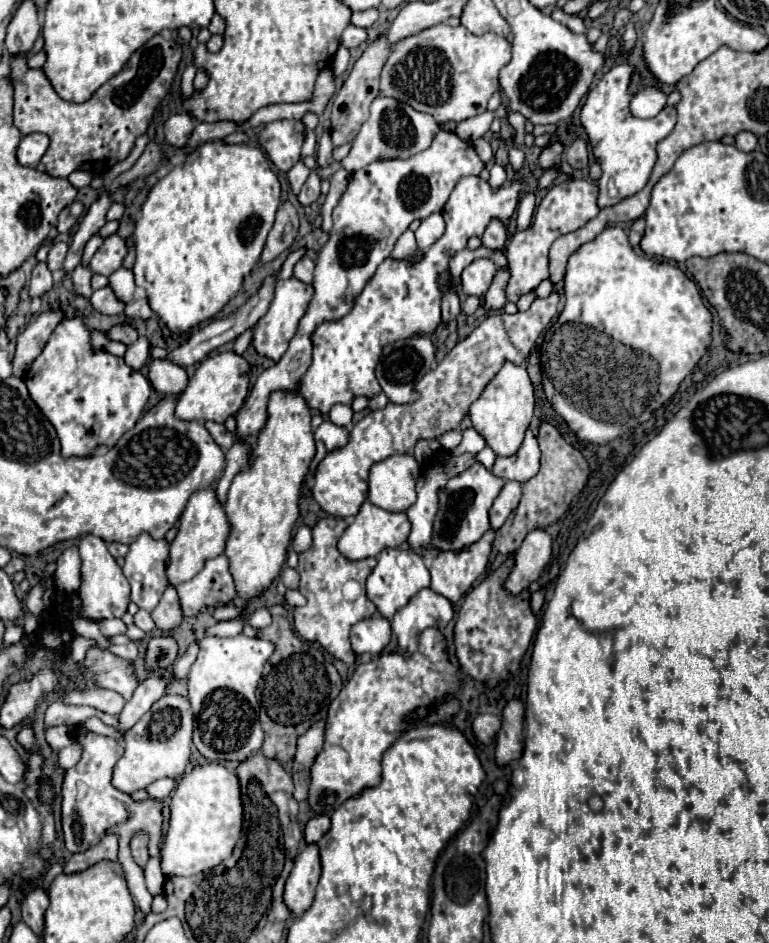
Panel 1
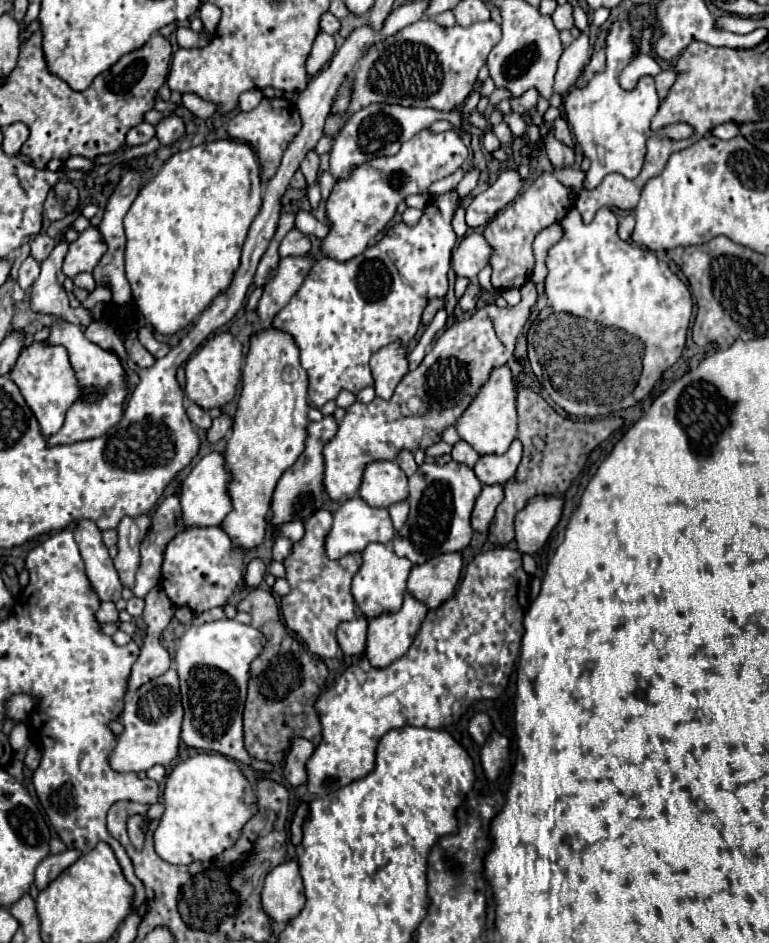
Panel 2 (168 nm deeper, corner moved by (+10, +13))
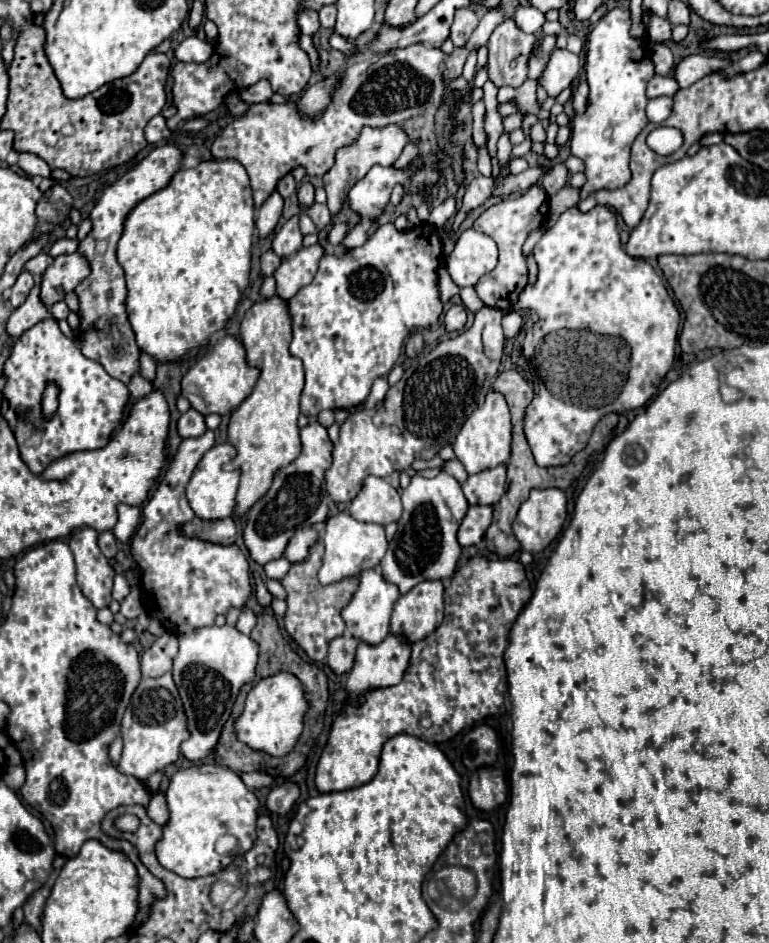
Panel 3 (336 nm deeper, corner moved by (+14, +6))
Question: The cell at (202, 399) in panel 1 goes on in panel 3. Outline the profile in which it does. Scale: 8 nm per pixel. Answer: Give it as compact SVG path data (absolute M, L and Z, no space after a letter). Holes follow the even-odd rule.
M232 336L218 340L206 354L200 358L184 376L182 380L182 396L188 398L194 410L200 414L228 414L232 412L242 400L246 400L260 376L260 370L250 366L246 360L246 350L242 342Z

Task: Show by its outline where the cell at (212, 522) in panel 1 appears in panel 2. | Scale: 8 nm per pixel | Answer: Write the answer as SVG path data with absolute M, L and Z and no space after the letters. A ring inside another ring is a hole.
M210 453L200 459L200 463L188 473L180 485L180 505L182 505L182 523L184 527L214 527L224 521L232 511L226 485L230 481L228 471L224 469L224 457L220 453Z

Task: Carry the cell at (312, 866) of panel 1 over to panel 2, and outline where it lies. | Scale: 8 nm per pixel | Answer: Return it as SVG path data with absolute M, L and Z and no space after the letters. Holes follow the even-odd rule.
M290 859L268 873L262 891L262 907L278 923L286 923L302 911L304 891L296 859Z

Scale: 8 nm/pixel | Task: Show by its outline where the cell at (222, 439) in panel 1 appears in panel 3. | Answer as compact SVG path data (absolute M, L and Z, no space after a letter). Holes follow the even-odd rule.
M190 408L188 412L184 412L178 420L178 434L182 438L194 438L194 436L202 436L206 432L206 424L204 424L204 416L198 414L194 408Z

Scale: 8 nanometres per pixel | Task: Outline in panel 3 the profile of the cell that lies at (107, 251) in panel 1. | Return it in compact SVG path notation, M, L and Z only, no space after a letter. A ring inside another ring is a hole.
M78 252L54 258L54 262L48 266L46 274L42 274L40 280L42 302L46 306L52 306L54 302L64 300L64 296L72 292L88 274L90 274L90 264Z

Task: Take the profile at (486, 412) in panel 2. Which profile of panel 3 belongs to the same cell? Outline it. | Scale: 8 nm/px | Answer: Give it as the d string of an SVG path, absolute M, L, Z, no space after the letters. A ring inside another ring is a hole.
M488 392L486 402L482 408L476 408L470 418L464 422L462 430L456 436L454 442L454 454L464 464L468 474L478 474L488 468L496 468L500 464L506 464L510 458L510 440L512 440L512 424L510 424L510 410L502 394Z

